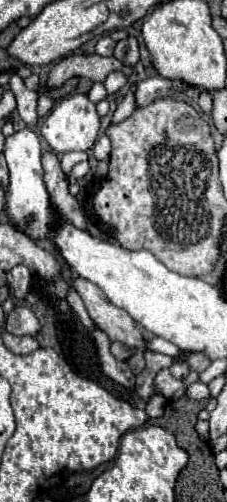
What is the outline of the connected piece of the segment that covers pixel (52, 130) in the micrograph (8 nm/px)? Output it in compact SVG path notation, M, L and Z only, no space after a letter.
M74 92L58 102L48 114L42 136L56 152L90 150L100 130L100 116L96 104L86 94Z

